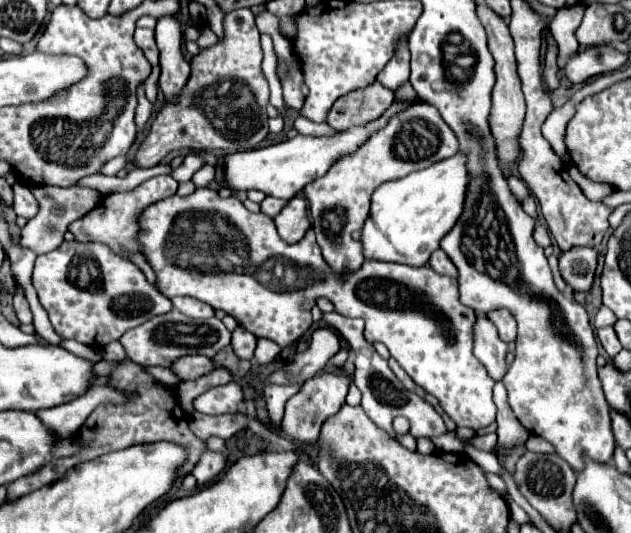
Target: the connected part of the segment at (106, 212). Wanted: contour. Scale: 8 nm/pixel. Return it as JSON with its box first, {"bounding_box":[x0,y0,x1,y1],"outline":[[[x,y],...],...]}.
{"bounding_box":[68,175,178,259],"outline":[[[160,175],[160,177],[152,177],[148,181],[144,181],[142,185],[138,185],[132,191],[126,191],[126,193],[112,193],[112,195],[106,195],[100,205],[96,209],[92,209],[86,217],[70,223],[68,231],[74,235],[76,241],[80,243],[92,243],[92,241],[98,241],[98,243],[104,243],[108,245],[116,255],[120,257],[126,257],[130,259],[130,253],[142,253],[142,243],[138,241],[138,217],[142,215],[142,211],[146,207],[150,207],[152,203],[156,201],[162,201],[170,195],[174,195],[178,189],[178,183],[170,177],[170,175]]]}

